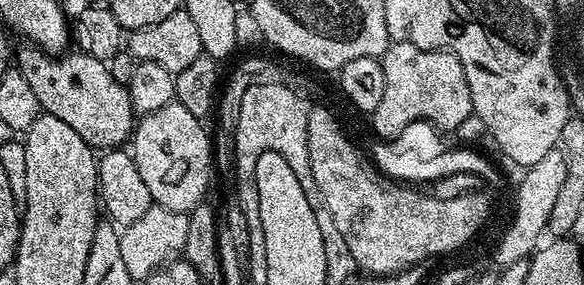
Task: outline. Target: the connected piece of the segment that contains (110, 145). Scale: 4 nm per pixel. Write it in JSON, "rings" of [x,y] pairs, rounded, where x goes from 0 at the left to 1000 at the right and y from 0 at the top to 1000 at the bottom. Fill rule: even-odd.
{"rings":[[[38,154],[31,175],[27,242],[55,309],[70,382],[80,400],[110,421],[125,449],[137,491],[149,498],[168,533],[209,519],[224,495],[233,439],[223,319],[202,291],[199,263],[183,221],[139,182],[82,196],[79,179],[57,154]]]}

